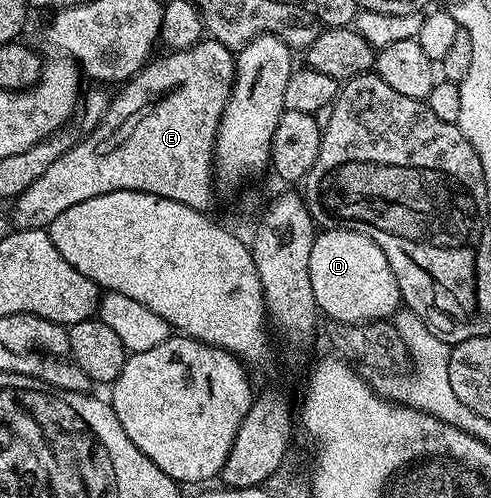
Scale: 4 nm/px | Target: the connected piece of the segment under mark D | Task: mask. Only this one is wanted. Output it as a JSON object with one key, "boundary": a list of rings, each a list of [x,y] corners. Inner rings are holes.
{"boundary":[[[323,228],[312,243],[310,278],[312,295],[316,299],[319,310],[323,314],[327,313],[334,323],[365,325],[371,321],[386,321],[393,318],[402,305],[396,275],[392,275],[392,267],[388,267],[388,259],[384,251],[380,251],[380,247],[372,239],[368,239],[368,235],[360,235],[360,231]]]}

